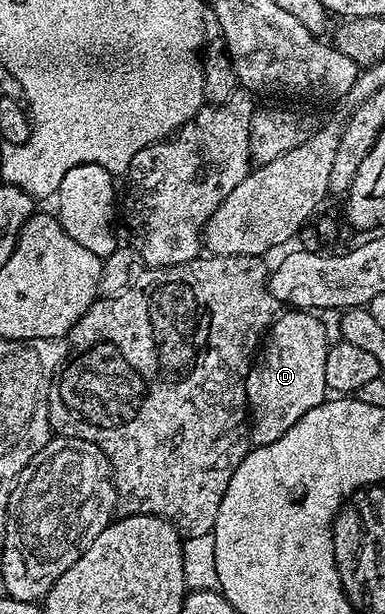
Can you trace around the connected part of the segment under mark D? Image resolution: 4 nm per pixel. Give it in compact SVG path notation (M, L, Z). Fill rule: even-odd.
M287 309L271 324L247 378L247 409L251 447L285 437L309 409L328 398L325 357L329 338L321 320L307 309Z

